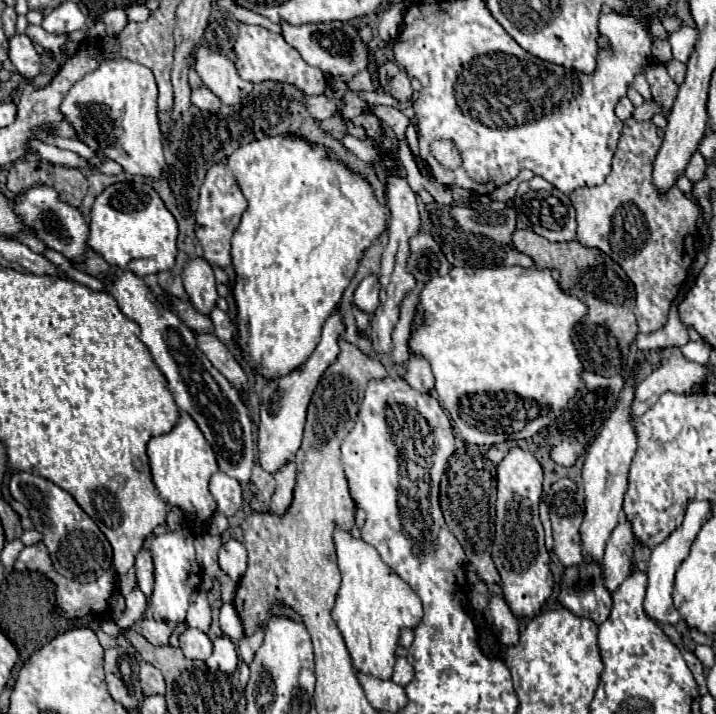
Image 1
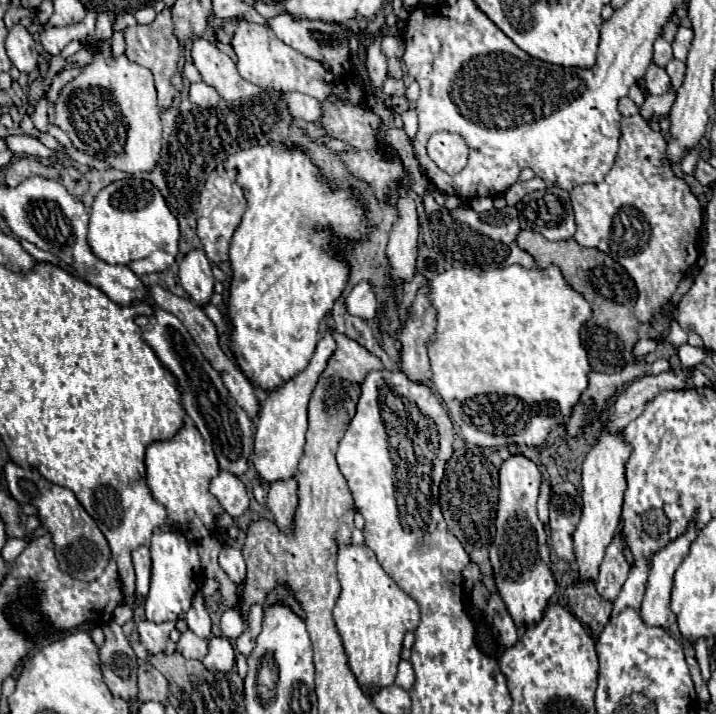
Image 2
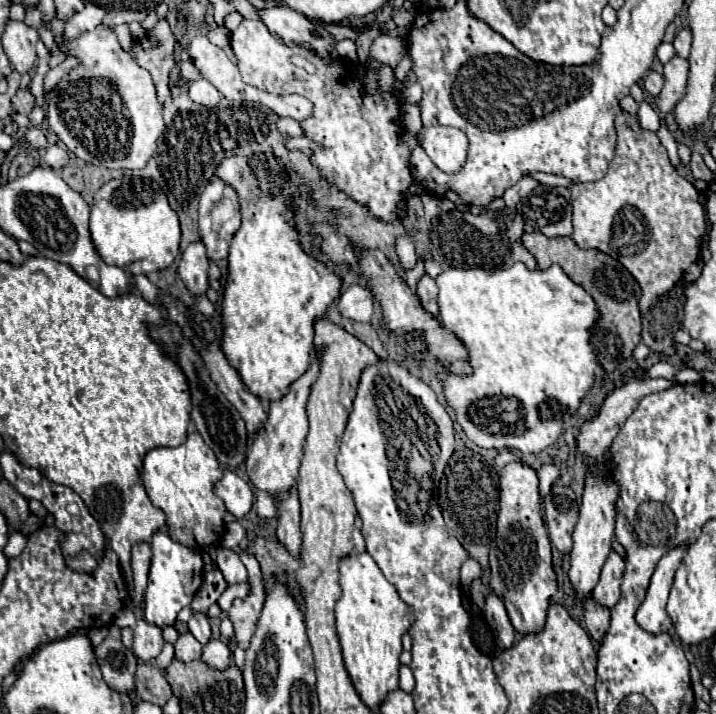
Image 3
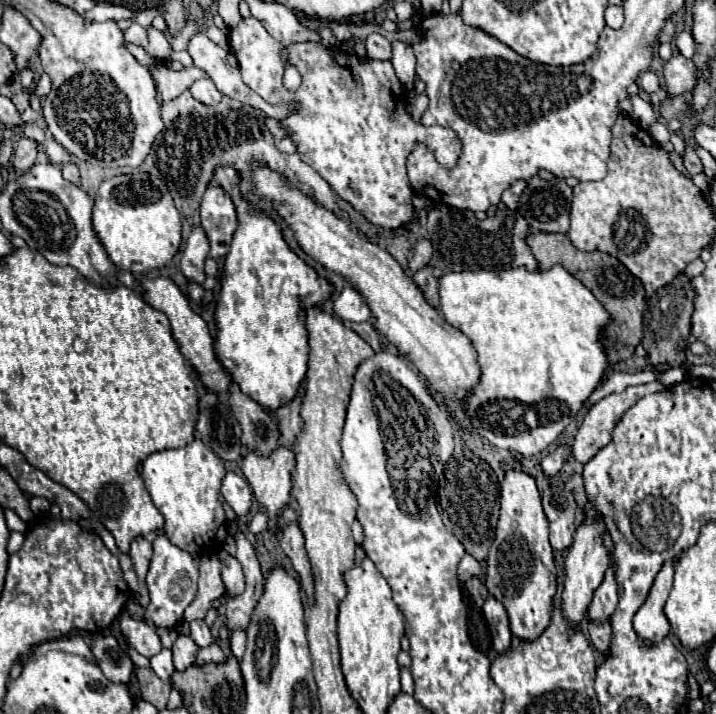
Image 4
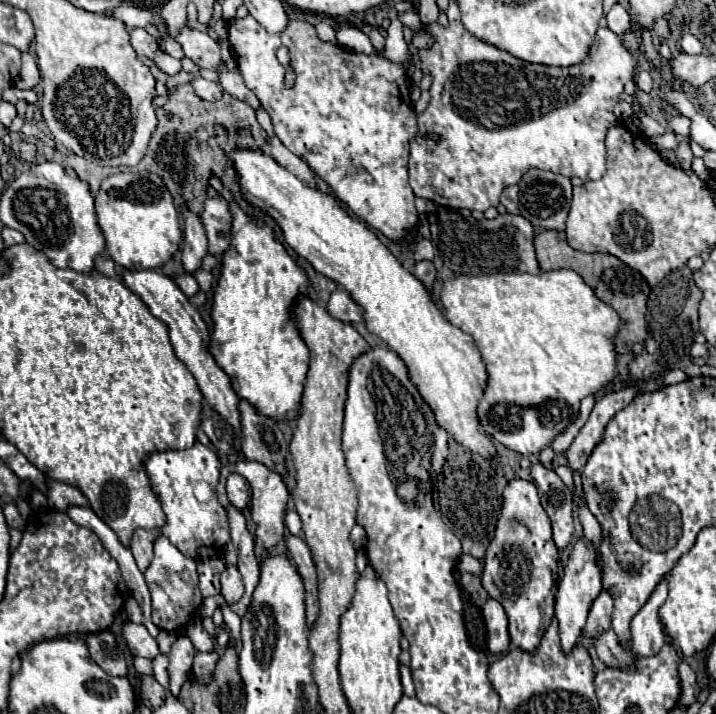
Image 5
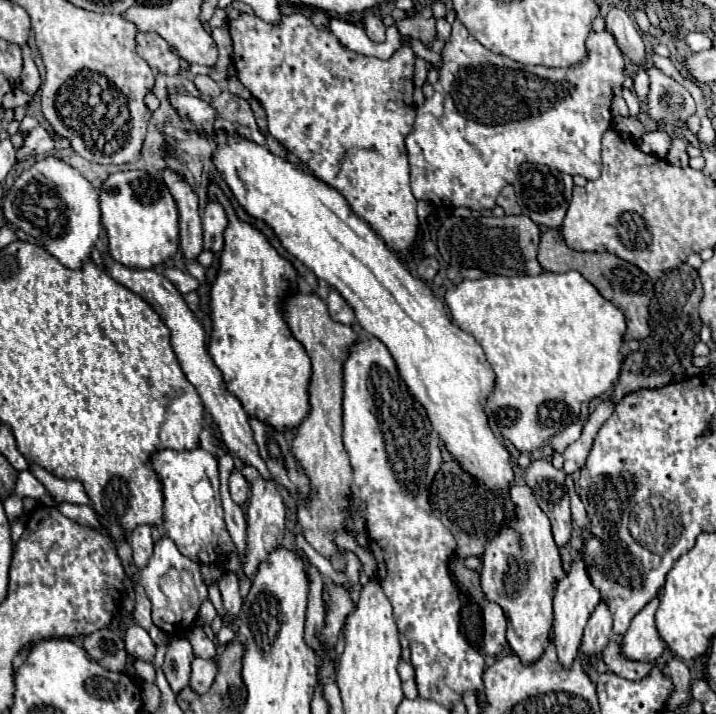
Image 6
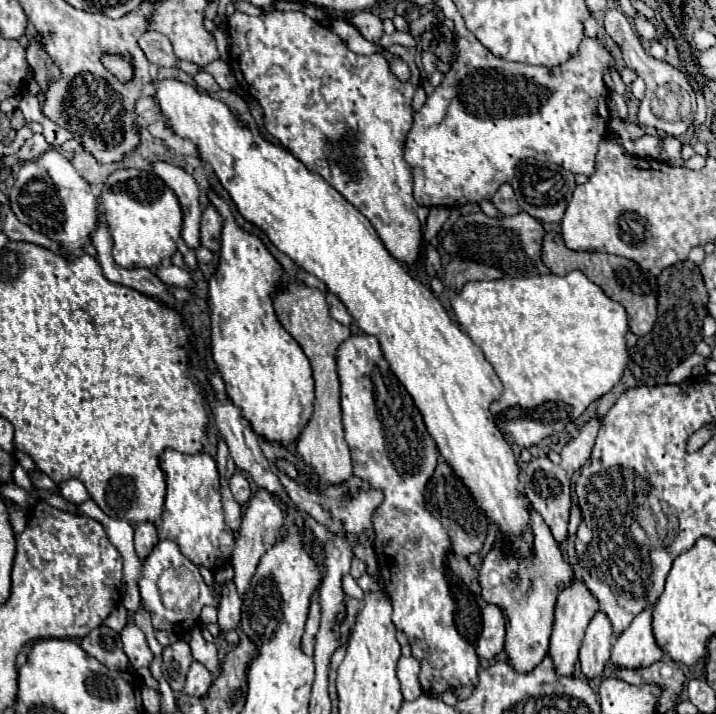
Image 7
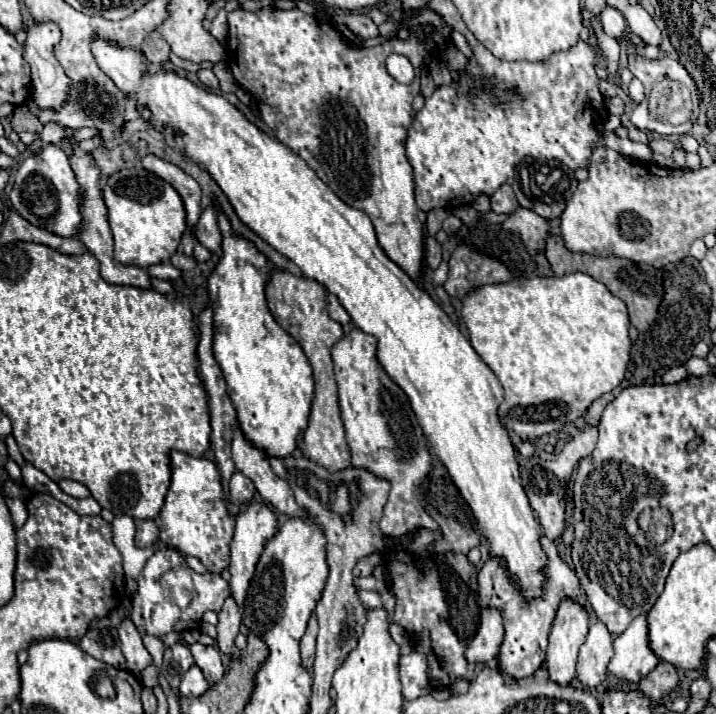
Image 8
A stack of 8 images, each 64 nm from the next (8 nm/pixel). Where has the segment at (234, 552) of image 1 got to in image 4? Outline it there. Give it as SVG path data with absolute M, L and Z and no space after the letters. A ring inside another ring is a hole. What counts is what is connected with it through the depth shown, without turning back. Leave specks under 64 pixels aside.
M220 550L218 560L222 564L222 580L224 580L226 590L232 596L242 594L244 592L244 572L242 572L242 564L234 556L230 556L226 550Z

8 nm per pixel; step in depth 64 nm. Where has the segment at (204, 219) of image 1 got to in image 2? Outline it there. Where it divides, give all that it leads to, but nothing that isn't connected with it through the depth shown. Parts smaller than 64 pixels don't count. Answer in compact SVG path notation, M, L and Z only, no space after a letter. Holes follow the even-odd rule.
M212 170L210 176L206 178L206 184L200 194L200 204L196 210L196 234L210 262L216 264L228 262L230 238L242 220L244 208L246 208L246 198L242 194L242 188L236 184L236 180L224 170Z

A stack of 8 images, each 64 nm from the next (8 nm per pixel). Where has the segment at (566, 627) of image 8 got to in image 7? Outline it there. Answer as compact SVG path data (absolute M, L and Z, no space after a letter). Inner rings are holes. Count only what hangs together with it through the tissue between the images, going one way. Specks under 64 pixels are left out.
M580 578L570 580L560 590L558 600L556 600L556 608L554 608L554 614L556 614L554 630L552 630L552 636L550 636L550 656L554 658L556 672L560 676L570 676L576 670L578 650L580 650L580 644L582 644L582 638L584 638L584 628L588 626L588 622L596 614L596 610L598 610L598 602Z

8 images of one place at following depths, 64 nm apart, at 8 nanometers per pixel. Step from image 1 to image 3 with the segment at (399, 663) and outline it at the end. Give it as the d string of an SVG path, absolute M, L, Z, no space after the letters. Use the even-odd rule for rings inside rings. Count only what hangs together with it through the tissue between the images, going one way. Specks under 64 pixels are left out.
M400 666L400 690L404 692L412 692L414 690L414 676L410 666Z

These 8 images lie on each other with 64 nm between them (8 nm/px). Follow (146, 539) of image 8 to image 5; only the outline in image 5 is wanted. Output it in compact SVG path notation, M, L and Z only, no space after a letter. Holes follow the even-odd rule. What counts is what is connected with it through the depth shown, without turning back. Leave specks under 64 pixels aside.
M136 530L134 538L130 542L130 550L134 554L134 560L140 568L140 572L146 572L150 560L152 560L152 540L148 538L146 530Z

